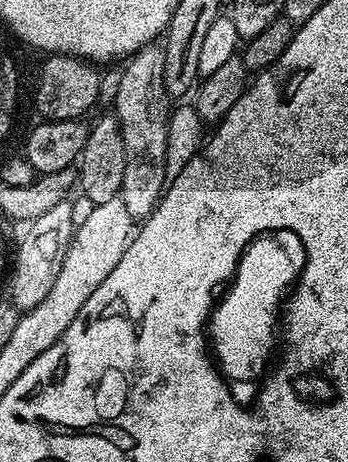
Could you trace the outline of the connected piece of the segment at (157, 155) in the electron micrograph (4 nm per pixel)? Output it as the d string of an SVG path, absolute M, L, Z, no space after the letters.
M161 44L145 45L125 62L126 70L121 70L113 92L112 109L121 124L126 153L124 183L119 196L134 221L149 217L165 192L165 155L170 116L170 103L164 87L165 55L166 50Z

